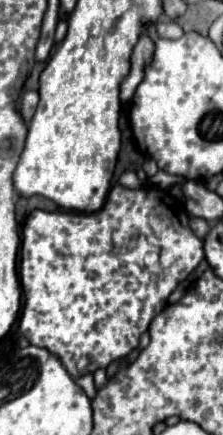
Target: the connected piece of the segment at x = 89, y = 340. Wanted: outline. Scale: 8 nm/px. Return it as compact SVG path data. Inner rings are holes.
M113 186L105 206L99 212L93 214L79 214L79 212L43 212L43 210L35 210L27 216L27 222L23 226L23 244L21 244L21 286L23 286L23 294L25 294L25 306L19 318L19 330L21 334L39 348L49 350L51 354L55 354L57 358L63 358L63 366L69 370L69 374L75 378L81 372L93 372L97 368L105 368L109 366L115 358L123 358L127 356L133 348L139 346L139 336L149 328L151 320L165 308L169 294L177 288L177 284L181 280L185 280L195 266L203 260L203 242L191 232L189 228L189 216L185 206L175 200L173 196L169 196L167 192L159 190L159 188L139 188L139 190L129 190L123 186ZM139 236L137 246L131 252L125 250L117 250L117 246L113 244L113 238L133 238ZM81 358L89 358L87 366L79 372L77 364Z

